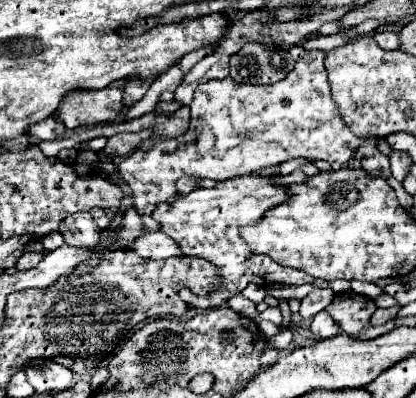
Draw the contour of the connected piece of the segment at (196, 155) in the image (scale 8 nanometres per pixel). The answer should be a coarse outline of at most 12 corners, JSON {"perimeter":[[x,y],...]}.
{"perimeter":[[322,50],[276,84],[194,90],[186,134],[118,164],[152,216],[182,176],[228,180],[292,158],[358,158]]}

